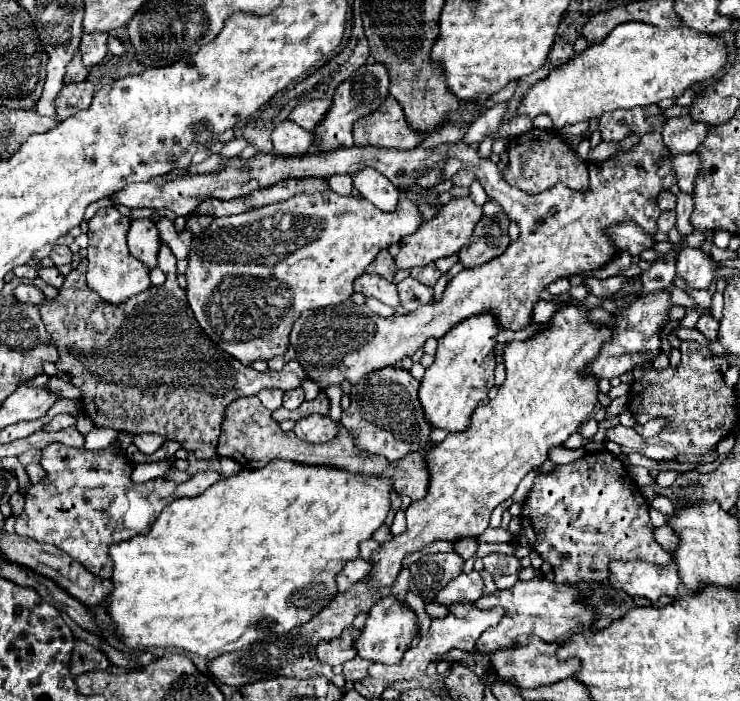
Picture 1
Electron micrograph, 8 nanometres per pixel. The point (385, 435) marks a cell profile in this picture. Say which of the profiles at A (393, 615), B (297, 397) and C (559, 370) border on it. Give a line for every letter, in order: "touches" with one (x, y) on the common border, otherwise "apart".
A: apart
B: apart
C: touches (430, 450)

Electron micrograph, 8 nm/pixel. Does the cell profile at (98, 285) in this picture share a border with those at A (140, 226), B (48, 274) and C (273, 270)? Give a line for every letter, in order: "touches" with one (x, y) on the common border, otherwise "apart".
A: touches (130, 251)
B: apart
C: apart

